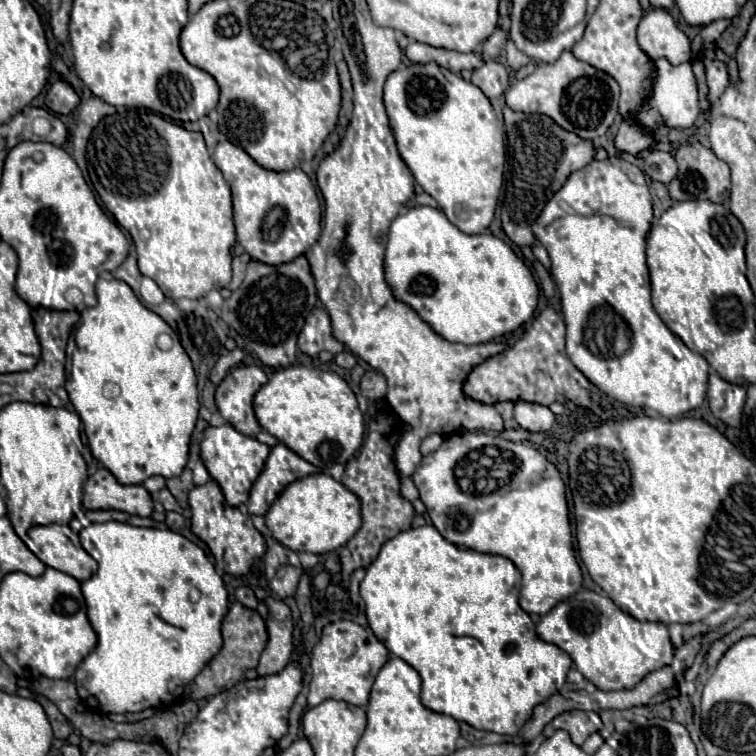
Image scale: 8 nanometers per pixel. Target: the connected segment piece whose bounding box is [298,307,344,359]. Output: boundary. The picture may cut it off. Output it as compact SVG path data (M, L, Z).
M320 307L312 309L312 313L306 317L306 323L298 335L298 347L312 359L316 359L320 351L330 351L334 355L344 351L344 345L332 337L328 313Z

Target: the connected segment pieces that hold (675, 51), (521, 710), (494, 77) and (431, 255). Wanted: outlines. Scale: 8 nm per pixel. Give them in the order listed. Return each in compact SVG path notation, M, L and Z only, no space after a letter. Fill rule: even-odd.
M650 9L638 25L638 45L650 57L666 57L672 65L692 61L690 39L676 27L670 13Z
M434 525L402 531L388 539L360 583L370 629L390 653L408 661L420 673L420 699L424 707L476 729L512 737L518 735L538 703L544 703L552 693L562 689L572 665L568 653L536 635L530 615L518 605L518 591L520 571L510 559L456 547Z
M486 61L480 69L474 71L472 83L484 91L488 99L496 99L504 95L508 89L508 69L498 61Z
M412 207L392 221L386 243L384 277L398 301L416 309L442 339L452 343L476 345L494 341L526 323L538 303L538 287L530 269L502 239L492 233L466 235L434 207Z

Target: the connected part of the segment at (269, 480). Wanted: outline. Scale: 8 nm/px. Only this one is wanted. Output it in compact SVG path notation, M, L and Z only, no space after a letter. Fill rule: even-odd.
M278 443L276 447L270 449L264 469L260 471L258 479L250 489L248 513L264 515L288 483L312 473L318 473L318 469L312 463L304 461L302 457L292 453L286 445Z

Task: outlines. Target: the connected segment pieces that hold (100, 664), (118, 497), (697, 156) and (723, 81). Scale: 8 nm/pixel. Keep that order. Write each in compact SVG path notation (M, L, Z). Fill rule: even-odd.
M108 521L82 529L79 539L82 547L98 561L98 571L82 583L88 619L98 635L98 645L76 669L78 695L88 707L100 713L128 713L172 705L176 701L172 697L180 697L184 691L180 683L190 683L222 647L220 623L228 611L228 592L220 575L198 545L170 529ZM192 589L200 591L196 603L190 601Z
M98 469L84 485L84 509L116 509L138 517L150 517L152 497L142 485L122 485L108 469Z
M688 143L680 145L676 149L676 163L678 163L678 175L676 181L670 183L670 197L674 201L686 201L686 199L708 199L714 203L726 205L730 199L730 169L724 161L720 161L712 149L700 145L700 143Z
M718 59L710 61L710 63L706 65L706 79L708 79L708 87L710 87L708 99L714 103L714 101L724 93L724 89L726 89L728 83L730 83L726 65L724 65L722 61L718 61Z

